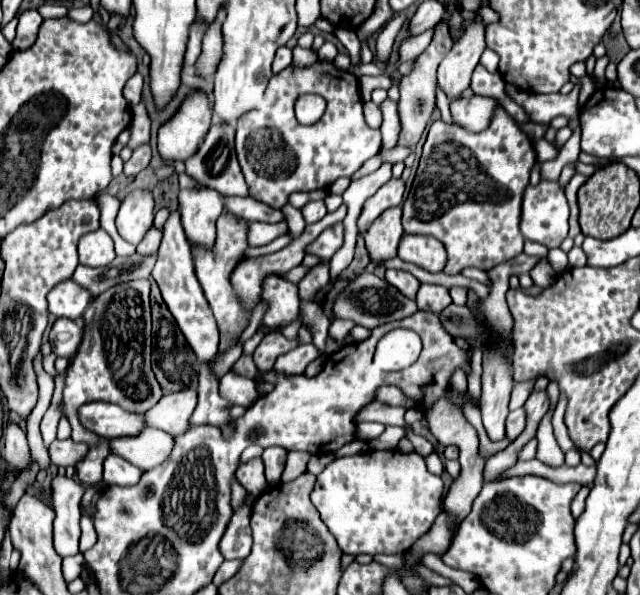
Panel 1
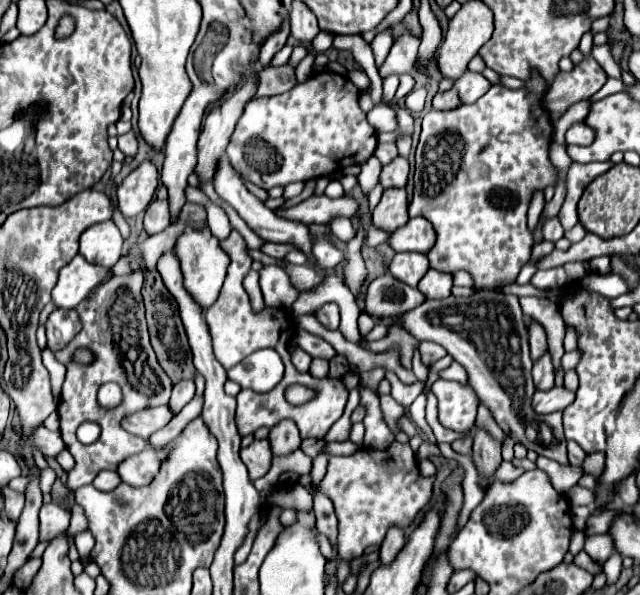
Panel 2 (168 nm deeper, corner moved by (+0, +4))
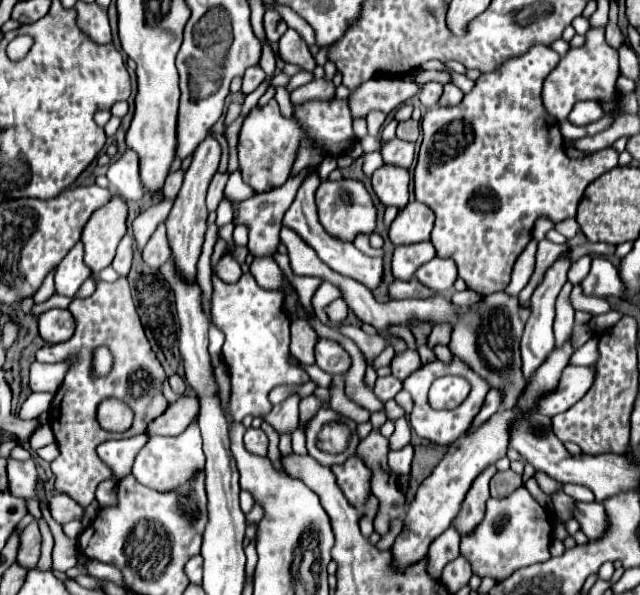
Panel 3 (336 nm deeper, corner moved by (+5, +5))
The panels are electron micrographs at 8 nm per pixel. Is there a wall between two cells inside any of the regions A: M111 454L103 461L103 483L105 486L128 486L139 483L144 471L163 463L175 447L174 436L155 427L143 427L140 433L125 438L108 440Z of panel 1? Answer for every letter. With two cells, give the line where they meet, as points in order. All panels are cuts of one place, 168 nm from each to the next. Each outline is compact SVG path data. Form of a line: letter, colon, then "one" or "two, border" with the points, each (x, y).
A: two, border (111, 454), (118, 454), (143, 471)

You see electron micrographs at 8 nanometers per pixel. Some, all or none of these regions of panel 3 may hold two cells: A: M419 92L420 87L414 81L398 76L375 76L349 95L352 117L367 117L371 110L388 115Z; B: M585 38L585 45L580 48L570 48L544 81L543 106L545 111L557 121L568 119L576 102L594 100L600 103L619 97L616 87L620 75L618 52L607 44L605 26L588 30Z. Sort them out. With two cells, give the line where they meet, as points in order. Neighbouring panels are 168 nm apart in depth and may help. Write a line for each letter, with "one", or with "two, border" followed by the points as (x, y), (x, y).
A: one
B: one

